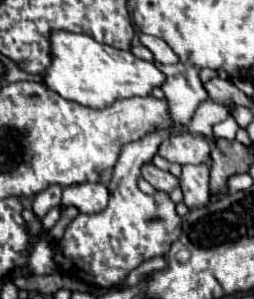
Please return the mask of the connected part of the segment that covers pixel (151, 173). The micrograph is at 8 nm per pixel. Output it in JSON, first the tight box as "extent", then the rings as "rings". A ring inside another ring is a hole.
{"extent":[141,162,179,192],"rings":[[[147,162],[145,166],[141,166],[141,176],[143,176],[155,190],[171,192],[175,186],[179,186],[179,180],[177,180],[173,174],[159,170],[157,166],[153,166],[153,162]]]}

